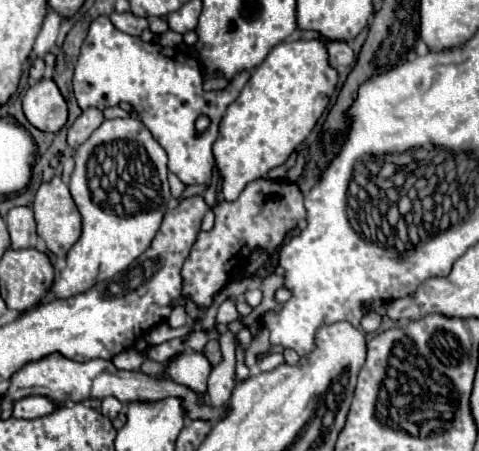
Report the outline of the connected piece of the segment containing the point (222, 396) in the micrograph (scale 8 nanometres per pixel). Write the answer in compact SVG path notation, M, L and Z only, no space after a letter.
M225 330L219 336L221 344L221 354L223 362L215 366L209 374L209 386L207 386L207 396L211 404L227 404L235 386L235 334L231 330Z

